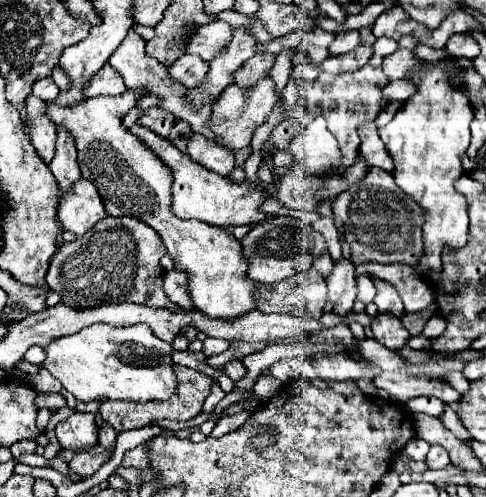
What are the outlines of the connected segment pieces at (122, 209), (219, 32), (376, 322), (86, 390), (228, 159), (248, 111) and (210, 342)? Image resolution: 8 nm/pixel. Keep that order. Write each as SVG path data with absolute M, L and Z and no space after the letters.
M127 89L117 97L89 97L71 107L59 107L51 101L45 103L45 113L57 127L63 127L73 135L81 175L95 183L107 213L113 217L137 217L161 235L175 269L187 273L189 297L203 315L211 319L237 319L239 315L259 309L255 283L247 279L247 259L241 243L223 227L175 217L169 207L171 171L163 167L163 163L141 141L137 141L137 137L121 127L121 115L125 117L141 95L147 93L141 89Z
M221 19L215 23L209 23L205 27L199 27L187 45L187 53L199 55L201 59L211 61L215 55L219 55L227 49L231 35L233 35L233 29Z
M377 315L371 323L373 339L391 351L399 351L409 343L409 331L393 315Z
M97 323L81 329L75 335L59 337L47 347L43 367L73 393L77 401L167 401L175 389L177 379L171 369L171 345L153 335L151 327L137 323L131 327L109 327Z
M191 133L189 143L187 143L187 155L195 163L199 163L199 165L207 167L209 171L215 171L217 175L223 175L223 177L227 177L235 167L233 151L219 147L215 141L207 141L199 133Z
M265 75L255 87L239 87L237 83L233 83L215 101L215 111L213 111L213 117L211 117L209 123L211 123L213 131L223 139L225 147L237 151L241 147L251 145L253 131L267 121L267 117L273 113L277 103L281 103L281 97L277 93L275 81L269 75Z
M207 337L207 339L203 341L203 355L205 355L205 357L219 355L219 353L227 351L227 347L229 347L229 343L227 343L225 339L211 339L211 337Z

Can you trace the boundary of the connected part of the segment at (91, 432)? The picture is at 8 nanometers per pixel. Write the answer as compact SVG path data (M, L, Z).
M75 411L65 421L57 423L55 427L57 439L65 449L75 447L89 447L97 443L97 427L93 413L79 413Z

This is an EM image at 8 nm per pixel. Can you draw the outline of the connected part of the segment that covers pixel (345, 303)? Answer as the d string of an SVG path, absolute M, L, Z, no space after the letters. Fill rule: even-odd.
M347 261L337 263L327 279L327 289L329 289L329 301L333 303L333 313L337 317L347 317L357 297L353 263Z

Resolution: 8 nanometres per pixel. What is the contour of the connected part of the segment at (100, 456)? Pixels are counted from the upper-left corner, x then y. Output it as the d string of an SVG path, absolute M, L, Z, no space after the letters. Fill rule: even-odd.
M97 445L95 451L89 451L89 453L77 453L71 461L69 461L69 469L71 473L77 473L81 479L87 479L91 477L105 461L107 461L107 451Z

